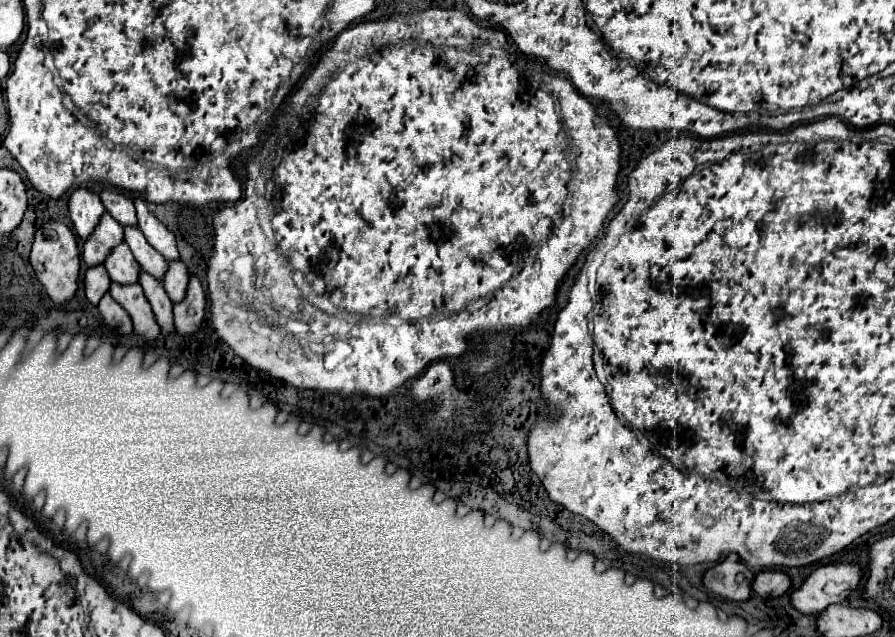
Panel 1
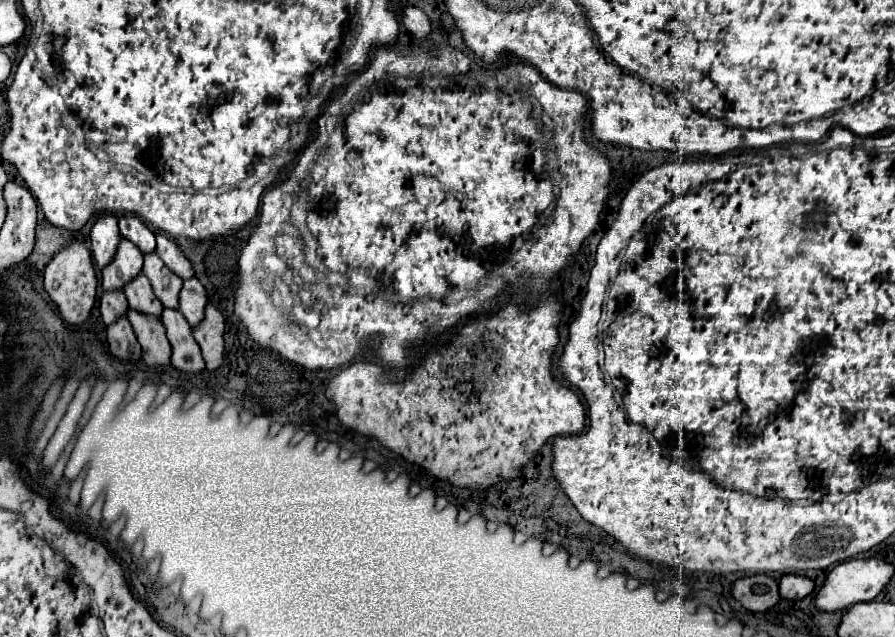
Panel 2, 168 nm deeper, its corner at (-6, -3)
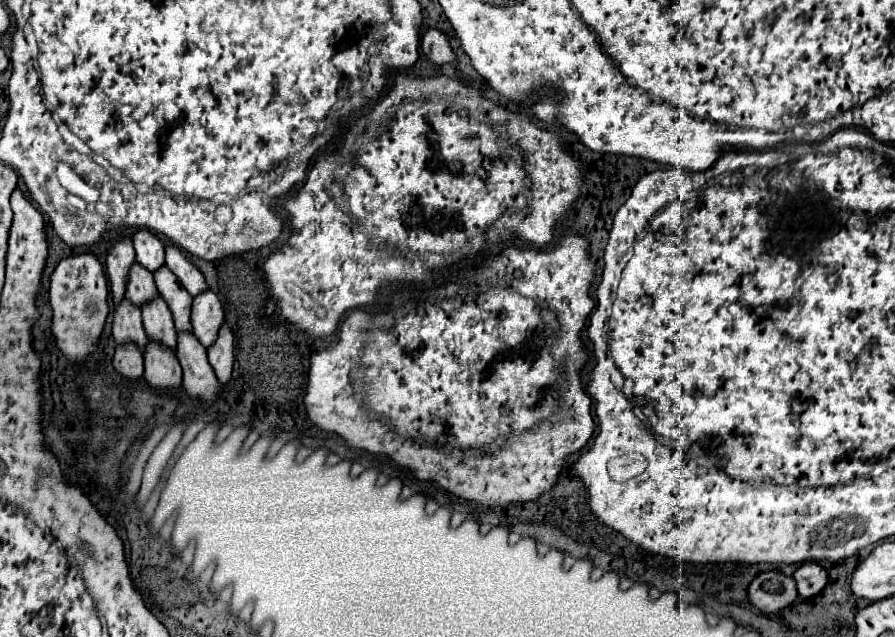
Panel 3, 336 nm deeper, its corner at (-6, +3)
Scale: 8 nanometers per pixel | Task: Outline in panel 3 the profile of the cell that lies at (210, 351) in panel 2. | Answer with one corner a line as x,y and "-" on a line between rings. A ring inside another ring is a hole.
224,324
220,328
220,334
218,334
214,346
208,350
208,360
216,372
218,382
226,384
230,380
232,366
234,366
234,336
232,336
228,324

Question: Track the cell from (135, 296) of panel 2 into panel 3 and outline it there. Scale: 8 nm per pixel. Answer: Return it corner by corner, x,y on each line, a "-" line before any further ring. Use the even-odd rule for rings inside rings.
158,296
156,300
142,306
142,320
144,330
148,338
154,338
154,342
162,342
164,346
170,346
170,350
176,350
176,328
170,314
170,308
166,302

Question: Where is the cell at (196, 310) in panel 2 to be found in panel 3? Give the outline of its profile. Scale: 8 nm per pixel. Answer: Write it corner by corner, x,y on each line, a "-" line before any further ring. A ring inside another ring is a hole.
202,292
192,302
192,328
202,346
210,348
224,322
224,310
214,292

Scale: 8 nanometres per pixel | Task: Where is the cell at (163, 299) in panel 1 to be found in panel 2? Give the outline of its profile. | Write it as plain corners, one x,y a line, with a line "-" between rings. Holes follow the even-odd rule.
174,308
162,310
162,324
166,326
168,340
172,344
172,364
182,372
202,372
204,360
200,356
200,348
192,338
192,328
182,312

